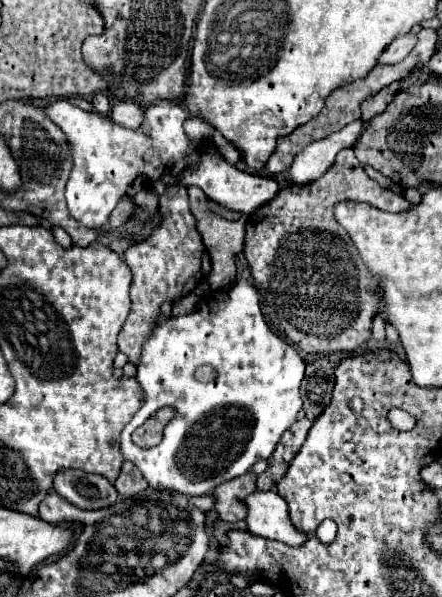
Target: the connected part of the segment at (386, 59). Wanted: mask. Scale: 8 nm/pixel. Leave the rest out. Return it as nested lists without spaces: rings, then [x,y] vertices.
[[[402,35],[402,37],[396,37],[384,51],[382,55],[378,57],[378,63],[382,65],[394,65],[394,63],[400,63],[416,45],[416,35]]]

